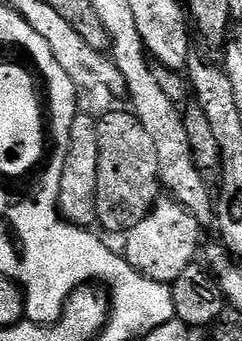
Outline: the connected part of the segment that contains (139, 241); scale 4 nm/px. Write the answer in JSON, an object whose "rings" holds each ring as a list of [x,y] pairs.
{"rings":[[[161,199],[157,201],[151,213],[146,215],[146,219],[142,219],[142,223],[127,230],[123,238],[125,241],[122,256],[128,260],[130,267],[134,267],[134,271],[138,271],[146,279],[171,285],[186,267],[190,267],[197,260],[200,229],[201,222],[197,221],[189,209],[182,207],[174,199]]]}

